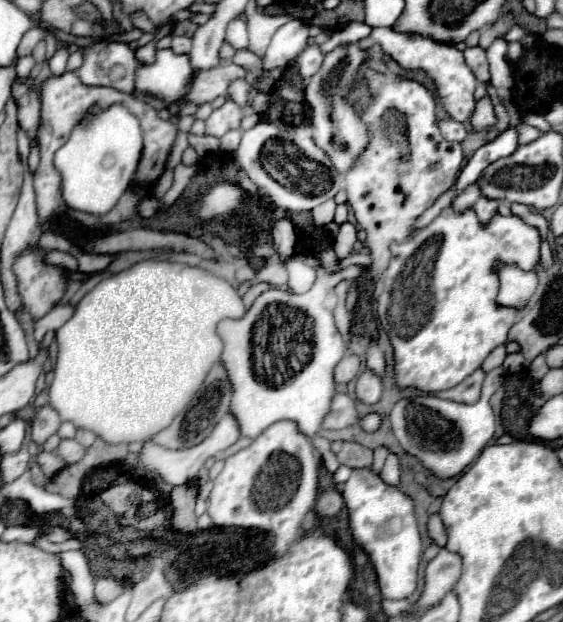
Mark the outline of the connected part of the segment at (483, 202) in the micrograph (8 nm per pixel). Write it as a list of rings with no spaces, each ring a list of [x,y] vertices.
[[[480,195],[478,201],[476,201],[476,205],[474,205],[474,209],[476,209],[478,217],[482,219],[482,223],[488,223],[490,221],[490,215],[494,215],[498,211],[498,201]]]

